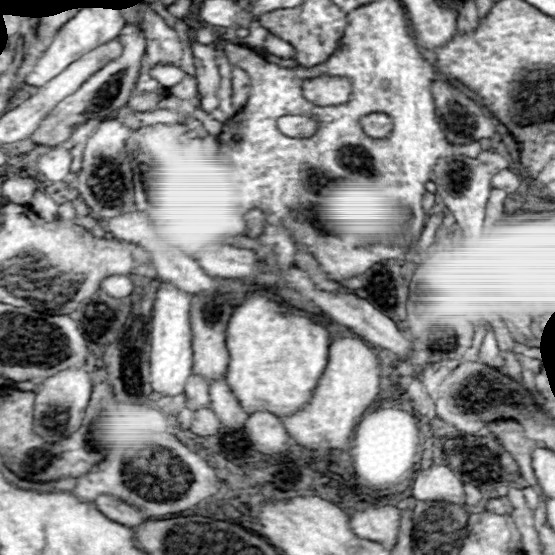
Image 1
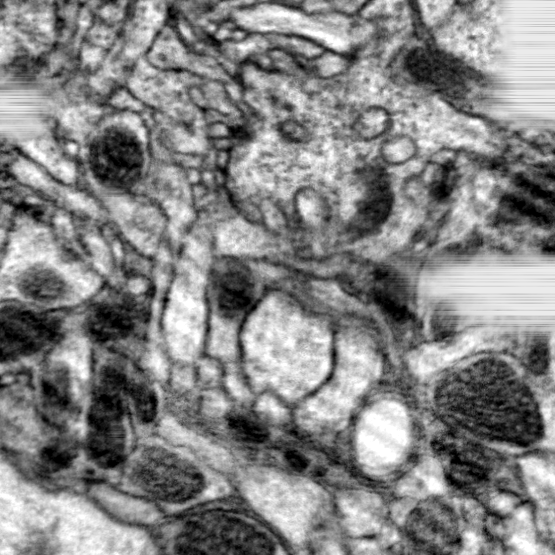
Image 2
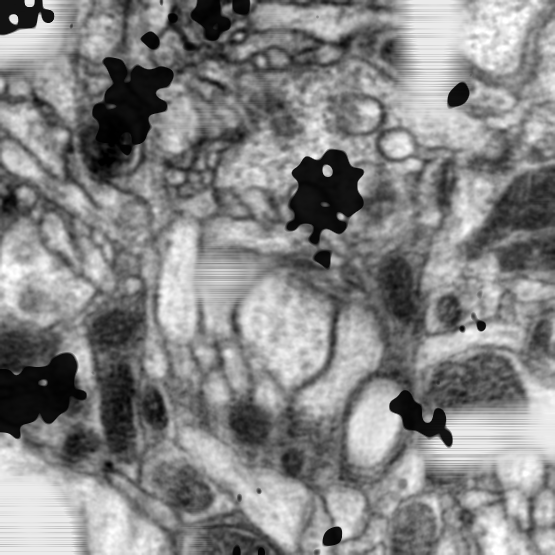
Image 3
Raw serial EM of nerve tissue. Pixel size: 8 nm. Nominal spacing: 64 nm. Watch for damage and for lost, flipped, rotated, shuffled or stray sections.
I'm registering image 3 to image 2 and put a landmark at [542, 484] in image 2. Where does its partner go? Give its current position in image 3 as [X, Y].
[516, 482]

